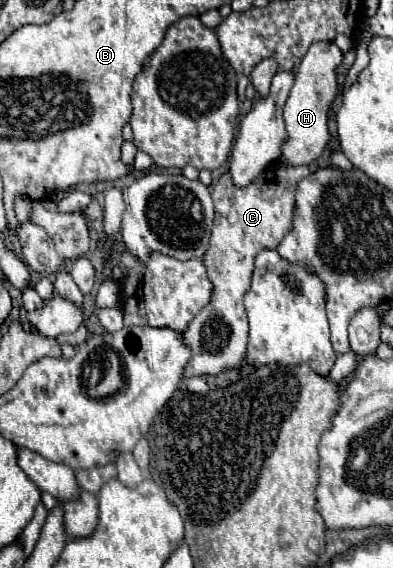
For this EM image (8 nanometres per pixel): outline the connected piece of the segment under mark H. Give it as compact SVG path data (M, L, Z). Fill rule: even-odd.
M313 43L305 57L301 59L299 67L295 69L295 83L291 87L291 93L287 97L283 119L287 129L287 141L281 147L281 163L289 167L297 165L309 165L321 157L329 143L329 131L327 131L327 109L333 103L337 95L337 77L335 67L341 63L343 53L335 47L335 43Z

